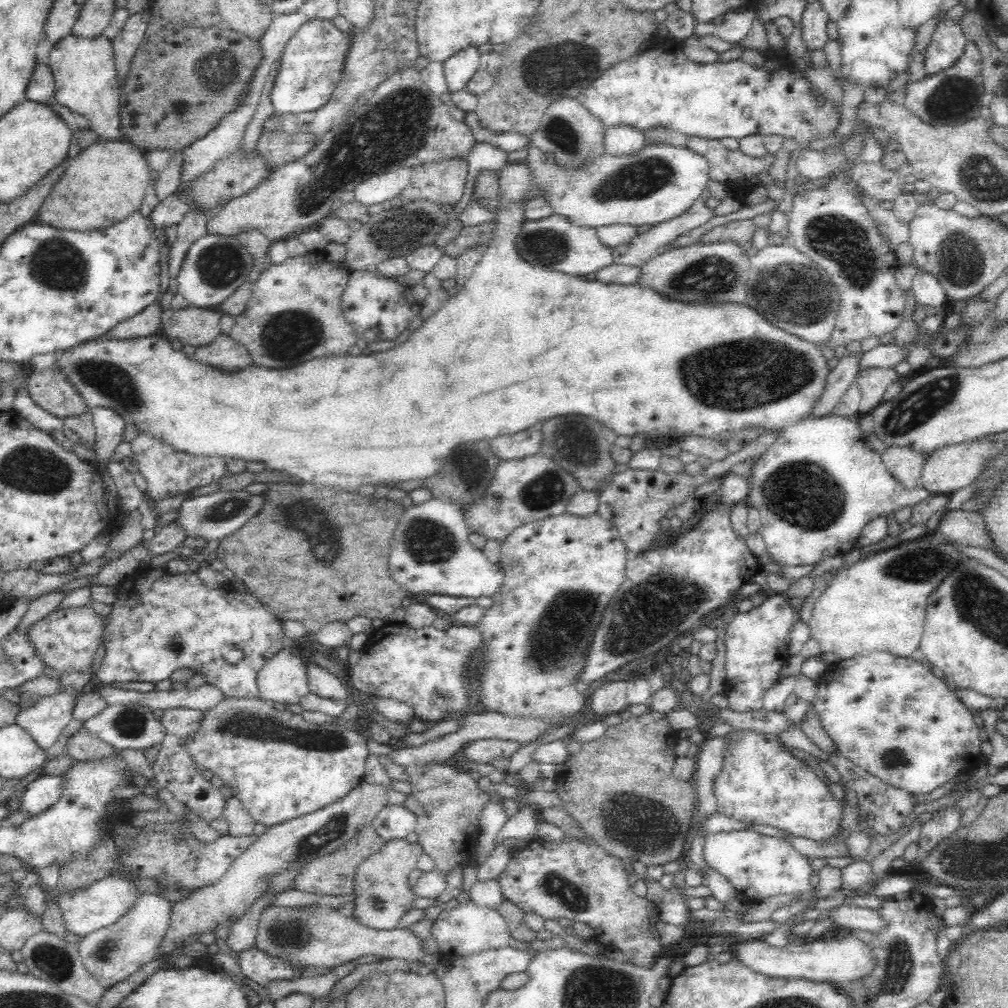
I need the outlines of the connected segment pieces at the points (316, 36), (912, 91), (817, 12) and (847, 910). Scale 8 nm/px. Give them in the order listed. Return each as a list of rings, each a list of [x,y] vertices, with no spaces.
[[[312,19],[302,24],[279,57],[280,65],[270,91],[274,114],[314,112],[324,106],[342,78],[349,41],[331,20]]]
[[[968,42],[964,54],[952,66],[906,84],[904,93],[904,106],[928,124],[954,126],[978,117],[981,108],[986,106],[987,94],[976,44]]]
[[[820,2],[806,5],[802,18],[800,18],[801,36],[807,50],[811,53],[815,50],[822,50],[828,35],[826,34],[826,22],[829,16],[822,9]]]
[[[840,905],[824,916],[830,918],[833,927],[848,928],[851,931],[879,933],[889,927],[889,922],[884,920],[877,910],[856,905]]]

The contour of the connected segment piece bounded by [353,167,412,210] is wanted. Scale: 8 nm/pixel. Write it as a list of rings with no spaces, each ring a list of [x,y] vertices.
[[[400,167],[396,170],[372,175],[354,189],[355,202],[365,210],[372,205],[384,204],[402,193],[402,189],[410,182],[411,168]]]

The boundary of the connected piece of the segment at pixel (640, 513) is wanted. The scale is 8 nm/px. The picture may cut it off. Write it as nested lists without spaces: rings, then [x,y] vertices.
[[[766,430],[760,433],[758,438],[749,442],[739,451],[730,453],[724,460],[713,461],[702,474],[666,474],[658,470],[627,469],[612,476],[610,484],[597,491],[598,506],[597,513],[602,519],[612,523],[618,529],[618,535],[626,547],[628,557],[641,555],[654,548],[656,537],[662,534],[661,519],[665,517],[666,511],[673,506],[682,504],[692,496],[694,488],[700,484],[708,483],[711,479],[723,478],[732,471],[732,467],[742,460],[763,457],[774,441],[779,437],[781,430]]]

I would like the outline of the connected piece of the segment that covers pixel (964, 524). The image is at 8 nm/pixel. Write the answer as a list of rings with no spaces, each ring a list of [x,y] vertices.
[[[962,509],[945,510],[936,531],[949,542],[964,546],[979,546],[988,550],[994,548],[980,513]]]

